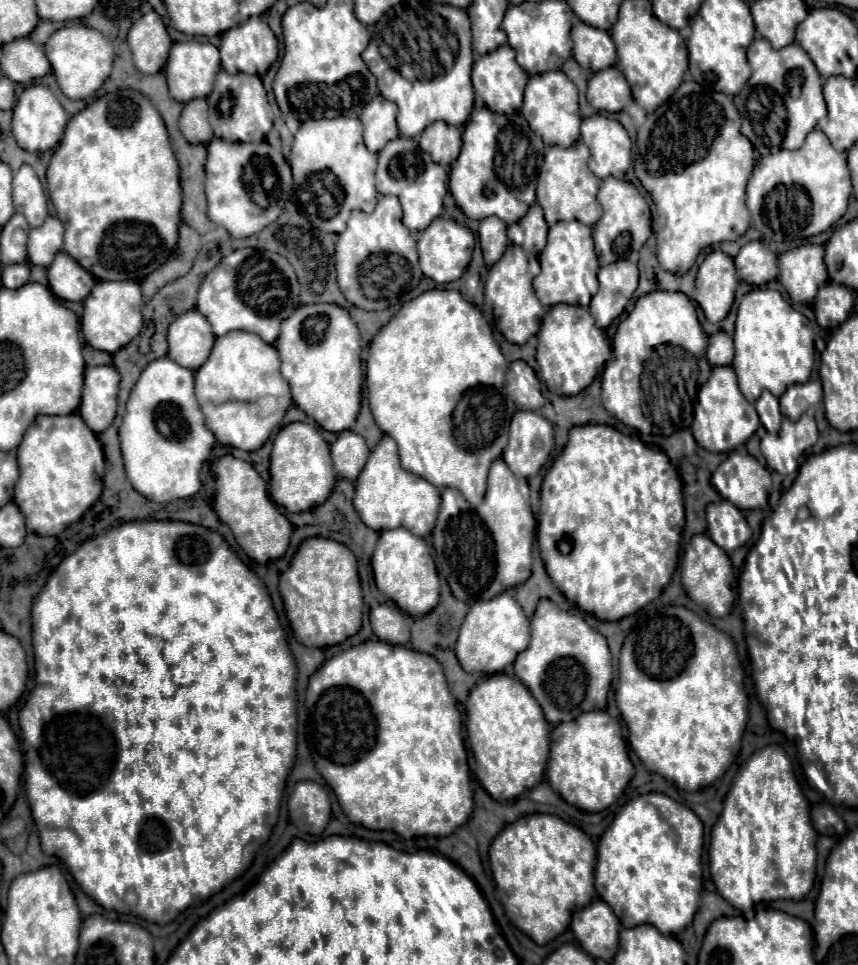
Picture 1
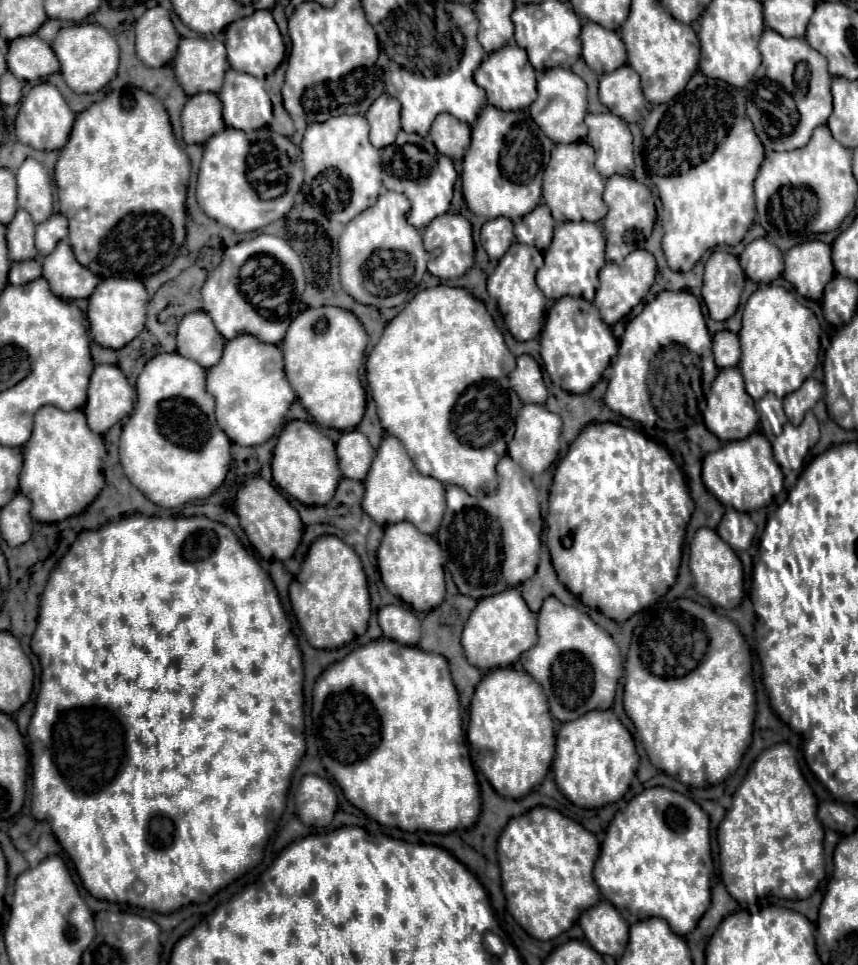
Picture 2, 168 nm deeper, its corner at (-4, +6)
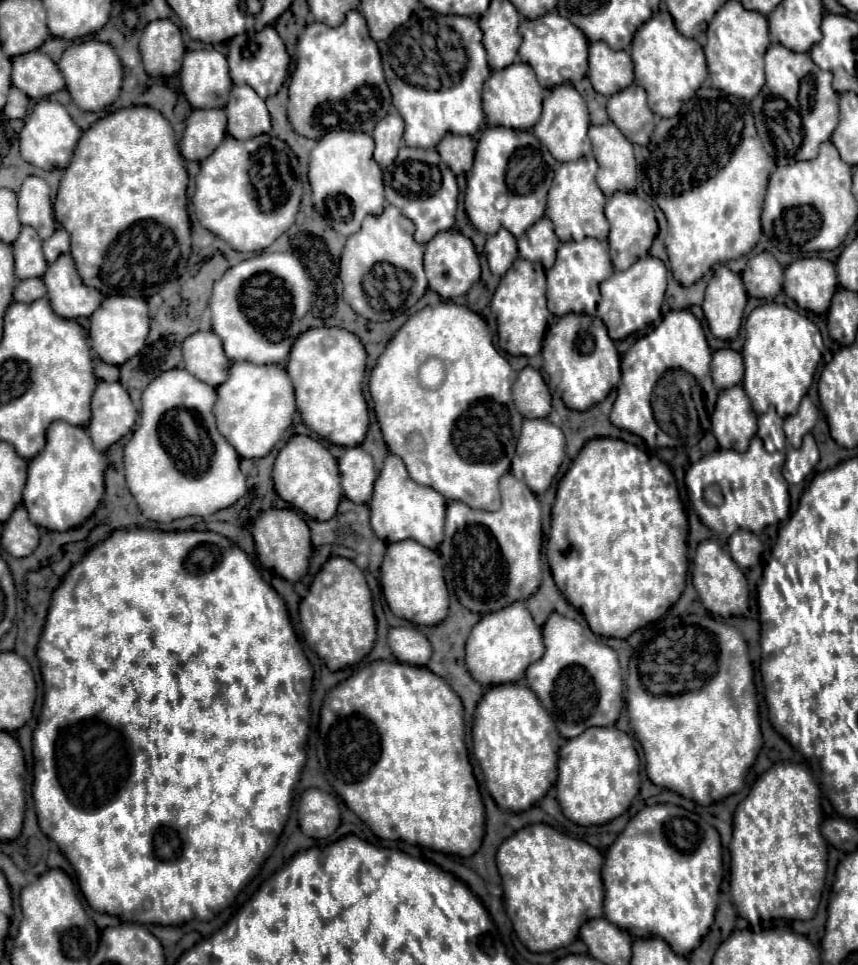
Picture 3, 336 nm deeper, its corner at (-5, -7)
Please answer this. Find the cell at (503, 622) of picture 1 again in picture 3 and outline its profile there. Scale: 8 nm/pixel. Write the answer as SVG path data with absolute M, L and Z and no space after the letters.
M525 601L511 603L511 607L481 617L481 621L471 629L465 645L467 669L471 677L481 685L519 681L525 675L525 669L537 659L541 659L541 655L543 655L541 629L533 623L533 617L527 611Z

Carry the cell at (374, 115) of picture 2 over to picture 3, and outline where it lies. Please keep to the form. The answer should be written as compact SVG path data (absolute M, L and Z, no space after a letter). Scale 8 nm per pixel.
M387 113L373 129L375 159L395 159L403 145L403 119L399 113Z

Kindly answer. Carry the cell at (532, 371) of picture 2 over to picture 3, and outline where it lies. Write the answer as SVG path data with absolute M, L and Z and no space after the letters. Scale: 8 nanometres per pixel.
M525 367L519 371L513 383L513 401L515 401L517 411L523 417L547 417L549 415L551 393L537 369Z

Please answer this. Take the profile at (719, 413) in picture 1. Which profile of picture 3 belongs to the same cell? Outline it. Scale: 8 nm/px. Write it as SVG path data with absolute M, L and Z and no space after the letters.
M741 385L719 393L715 411L711 415L711 431L721 449L745 451L757 433L757 415Z

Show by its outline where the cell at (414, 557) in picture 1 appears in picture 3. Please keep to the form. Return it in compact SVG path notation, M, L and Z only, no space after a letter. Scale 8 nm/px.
M405 539L389 543L385 559L381 563L381 589L389 603L389 609L415 625L437 625L445 619L449 609L449 595L443 579L443 563L437 551Z

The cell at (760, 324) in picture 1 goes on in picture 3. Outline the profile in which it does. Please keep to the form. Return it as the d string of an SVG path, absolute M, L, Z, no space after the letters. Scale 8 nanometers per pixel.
M765 303L749 315L745 323L745 345L741 355L745 359L745 379L743 389L757 415L767 413L769 405L777 409L779 417L795 415L803 395L813 383L813 375L822 361L825 349L823 338L817 326L779 303Z

